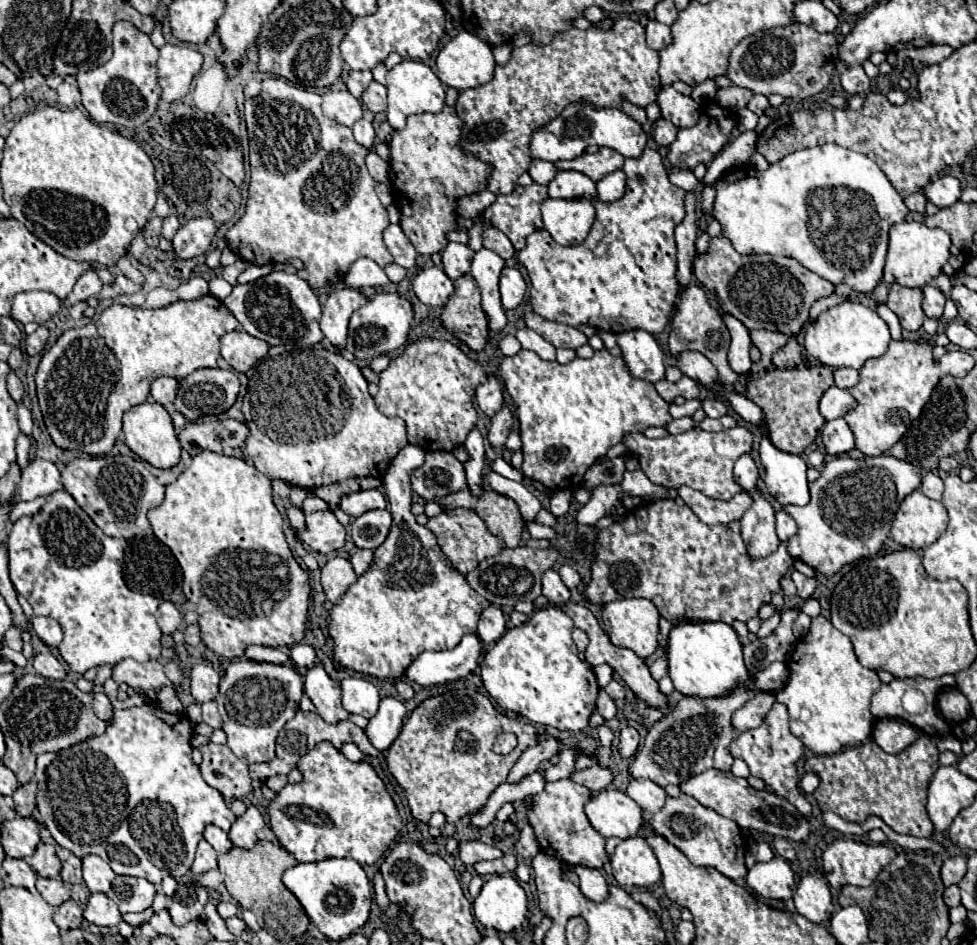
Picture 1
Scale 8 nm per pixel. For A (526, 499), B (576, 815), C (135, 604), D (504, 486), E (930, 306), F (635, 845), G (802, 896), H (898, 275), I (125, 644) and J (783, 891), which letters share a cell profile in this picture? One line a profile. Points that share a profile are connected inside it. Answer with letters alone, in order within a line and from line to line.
A D
B
C I
E
F
G
H
J

